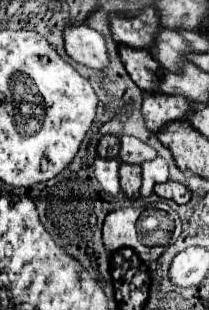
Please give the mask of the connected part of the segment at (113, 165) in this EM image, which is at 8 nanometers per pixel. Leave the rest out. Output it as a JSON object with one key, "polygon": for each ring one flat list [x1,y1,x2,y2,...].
{"polygon":[[97,158,95,160,95,178,99,180,99,184,103,186,105,192,115,196,121,190,119,188,119,160]]}

